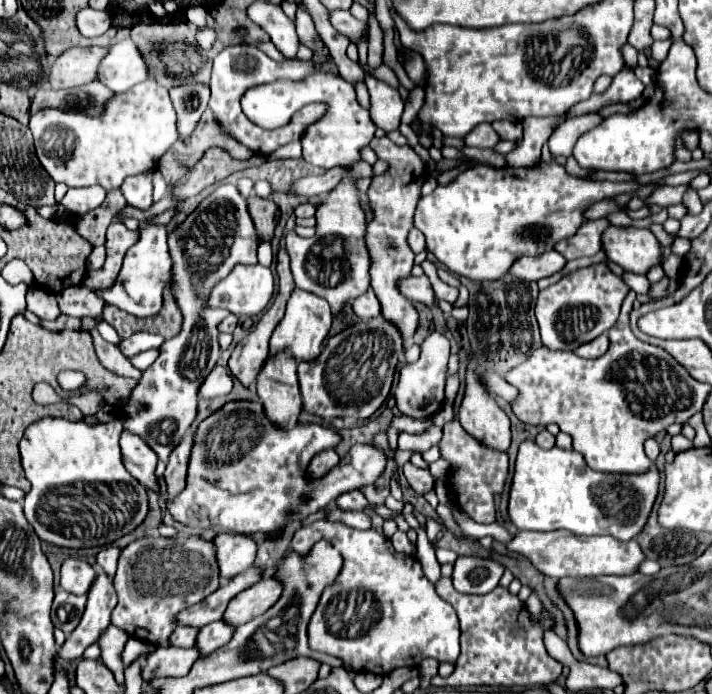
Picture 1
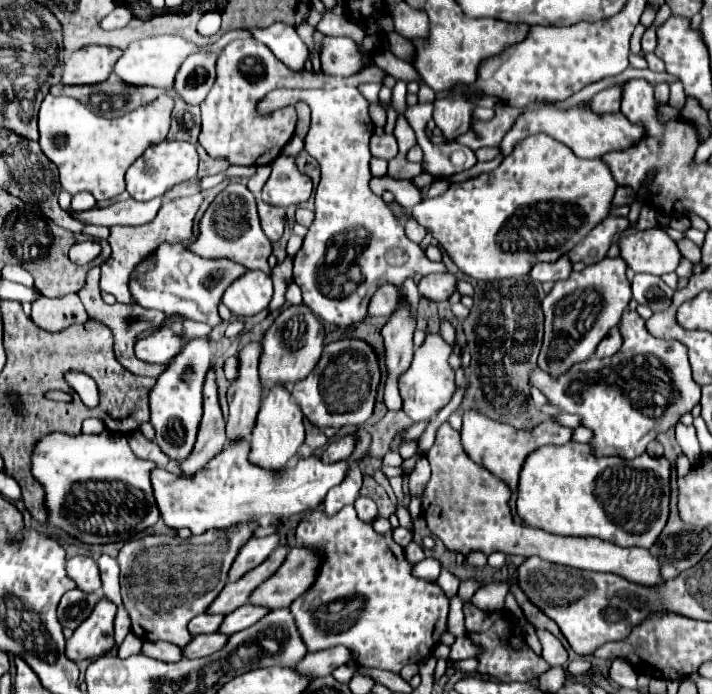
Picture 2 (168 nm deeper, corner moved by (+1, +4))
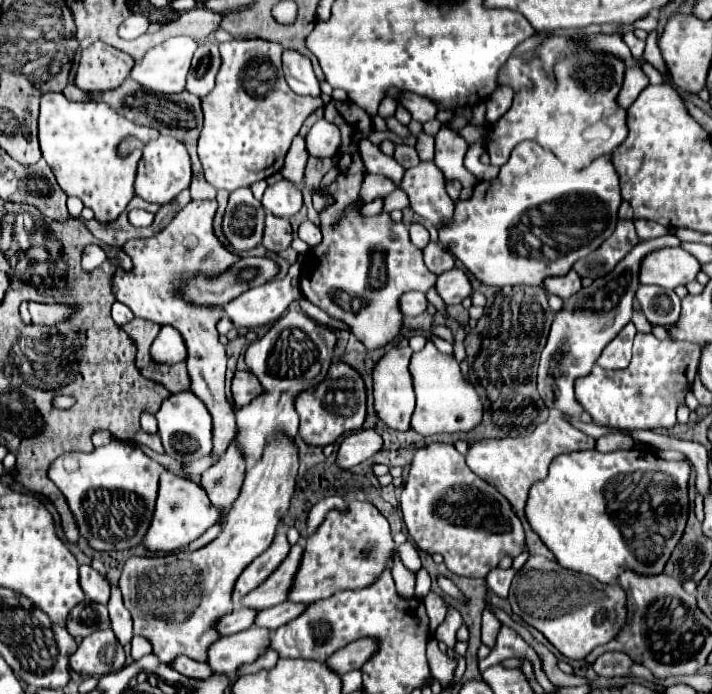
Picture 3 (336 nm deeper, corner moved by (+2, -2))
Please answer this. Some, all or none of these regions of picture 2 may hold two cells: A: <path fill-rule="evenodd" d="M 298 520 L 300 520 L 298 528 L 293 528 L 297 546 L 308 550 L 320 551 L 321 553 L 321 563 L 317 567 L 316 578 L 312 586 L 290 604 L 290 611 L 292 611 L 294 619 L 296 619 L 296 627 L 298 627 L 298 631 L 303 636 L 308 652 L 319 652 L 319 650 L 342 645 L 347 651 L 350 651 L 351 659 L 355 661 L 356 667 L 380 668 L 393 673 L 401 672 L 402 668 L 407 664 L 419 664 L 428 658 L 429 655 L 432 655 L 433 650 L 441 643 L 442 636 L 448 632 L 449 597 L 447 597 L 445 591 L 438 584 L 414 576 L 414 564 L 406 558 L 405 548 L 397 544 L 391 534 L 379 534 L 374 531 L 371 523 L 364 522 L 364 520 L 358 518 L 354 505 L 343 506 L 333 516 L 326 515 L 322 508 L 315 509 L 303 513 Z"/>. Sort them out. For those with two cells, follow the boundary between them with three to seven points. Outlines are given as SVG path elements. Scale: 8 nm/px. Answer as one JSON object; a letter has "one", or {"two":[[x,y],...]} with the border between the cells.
{"A":"one"}

